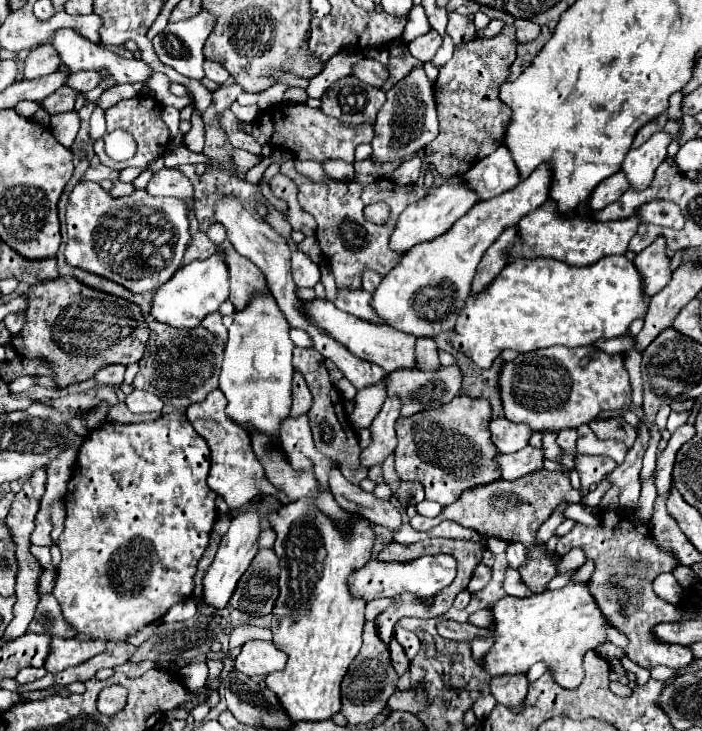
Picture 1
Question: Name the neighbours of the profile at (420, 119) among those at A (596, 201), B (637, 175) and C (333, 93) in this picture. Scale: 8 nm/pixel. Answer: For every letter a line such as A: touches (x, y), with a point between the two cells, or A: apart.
A: apart
B: apart
C: touches (381, 108)

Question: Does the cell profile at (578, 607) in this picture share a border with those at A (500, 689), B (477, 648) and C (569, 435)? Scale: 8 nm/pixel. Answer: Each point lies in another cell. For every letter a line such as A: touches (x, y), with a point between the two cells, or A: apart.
A: touches (509, 674)
B: touches (487, 653)
C: apart

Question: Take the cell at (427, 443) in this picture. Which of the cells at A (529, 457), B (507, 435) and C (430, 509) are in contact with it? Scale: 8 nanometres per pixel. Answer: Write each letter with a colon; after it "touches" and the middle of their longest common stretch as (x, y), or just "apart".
A: touches (497, 465)
B: touches (491, 437)
C: touches (435, 502)

